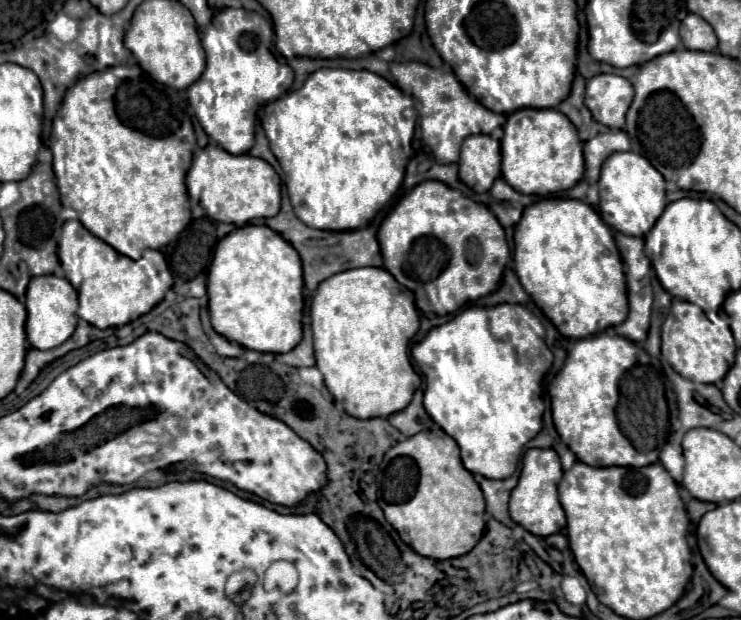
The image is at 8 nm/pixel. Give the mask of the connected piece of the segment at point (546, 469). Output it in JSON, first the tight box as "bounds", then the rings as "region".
{"bounds":[510,448,566,536],"region":[[[552,448],[526,450],[526,454],[522,458],[518,486],[512,490],[512,496],[510,496],[512,520],[536,536],[550,536],[556,532],[564,532],[566,516],[564,516],[562,504],[558,500],[558,482],[562,476],[563,469],[560,466],[560,458]]]}

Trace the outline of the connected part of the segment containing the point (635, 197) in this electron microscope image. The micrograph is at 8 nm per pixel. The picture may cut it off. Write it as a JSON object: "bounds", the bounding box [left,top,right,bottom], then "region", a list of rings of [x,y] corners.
{"bounds":[598,152,666,236],"region":[[[614,152],[604,160],[598,180],[600,202],[598,210],[602,220],[628,236],[646,236],[666,206],[664,176],[636,152]]]}

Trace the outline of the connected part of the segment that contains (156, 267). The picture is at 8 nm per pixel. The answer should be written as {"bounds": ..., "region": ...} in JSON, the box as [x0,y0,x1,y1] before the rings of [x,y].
{"bounds":[58,220,174,328],"region":[[[78,220],[62,226],[58,258],[66,280],[78,292],[78,316],[96,328],[114,328],[136,320],[152,310],[174,284],[169,263],[160,251],[149,249],[139,260],[132,260],[92,236]]]}

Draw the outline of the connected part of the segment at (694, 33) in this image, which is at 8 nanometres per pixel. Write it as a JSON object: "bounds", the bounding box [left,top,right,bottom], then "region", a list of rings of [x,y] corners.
{"bounds":[680,14,718,52],"region":[[[688,14],[680,24],[680,38],[688,50],[714,52],[718,46],[718,38],[712,26],[696,14]]]}

